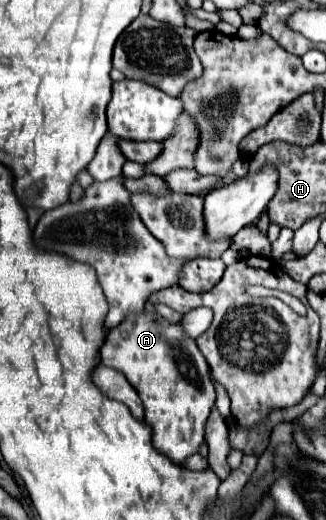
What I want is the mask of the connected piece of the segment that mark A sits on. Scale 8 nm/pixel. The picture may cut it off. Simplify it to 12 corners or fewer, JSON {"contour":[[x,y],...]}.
{"contour":[[141,311],[101,363],[145,405],[153,447],[181,465],[215,405],[181,323]]}

